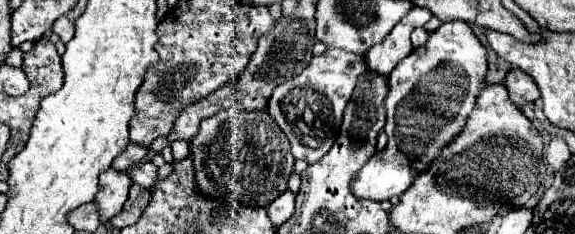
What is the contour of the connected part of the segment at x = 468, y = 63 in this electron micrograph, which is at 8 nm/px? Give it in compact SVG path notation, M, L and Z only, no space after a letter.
M465 21L441 23L441 27L429 35L429 41L401 59L397 69L389 75L389 93L385 97L385 133L389 143L357 173L353 179L353 195L371 201L403 195L409 185L429 169L429 157L431 161L437 159L443 147L463 131L477 95L485 87L485 77L487 51L471 27Z

